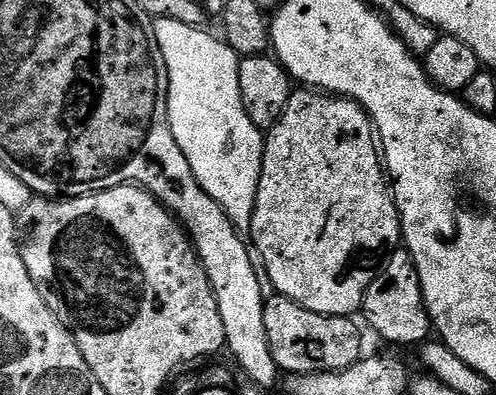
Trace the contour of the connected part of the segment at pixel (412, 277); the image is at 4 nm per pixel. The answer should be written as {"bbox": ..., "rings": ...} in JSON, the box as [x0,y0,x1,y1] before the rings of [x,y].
{"bbox":[361,249,433,348],"rings":[[[396,249],[387,256],[365,293],[361,311],[367,314],[368,325],[387,343],[414,348],[428,342],[433,331],[431,314],[427,312],[417,265],[408,251]]]}

